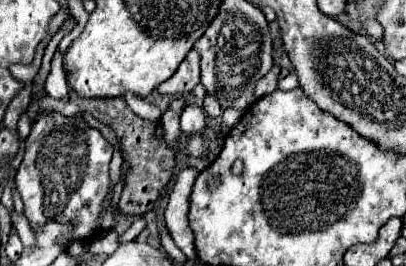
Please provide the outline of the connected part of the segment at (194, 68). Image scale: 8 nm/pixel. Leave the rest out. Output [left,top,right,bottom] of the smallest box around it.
[158,48,200,94]

